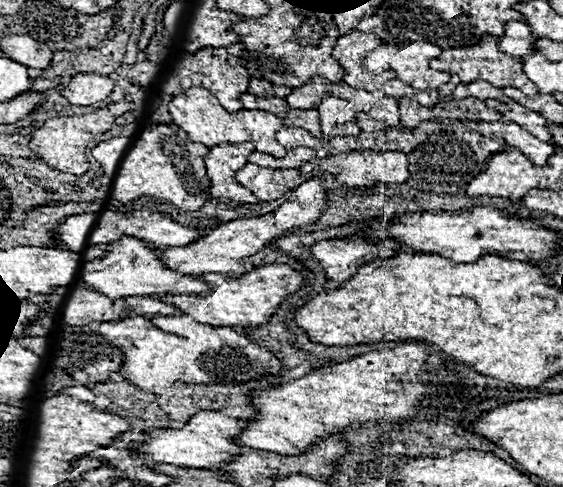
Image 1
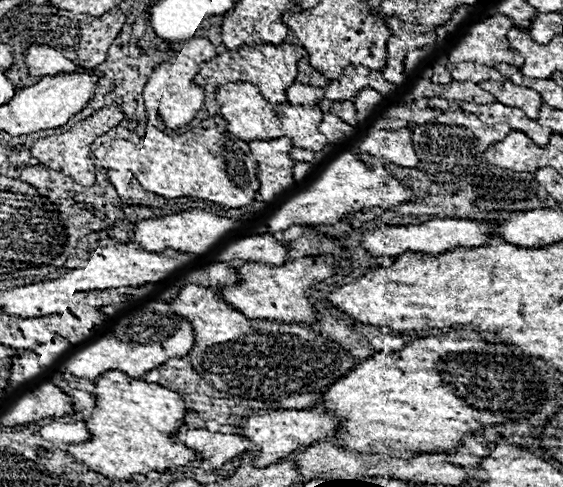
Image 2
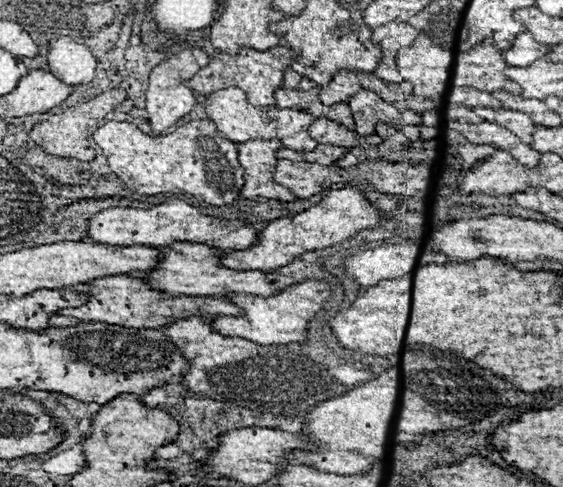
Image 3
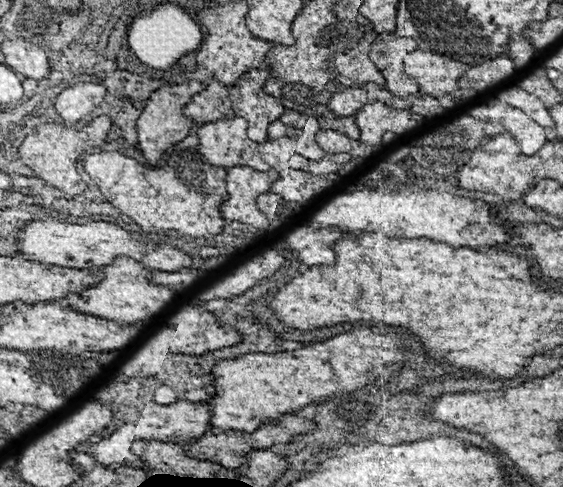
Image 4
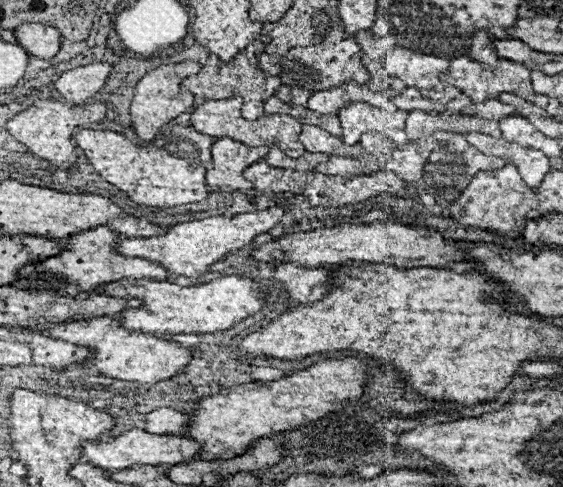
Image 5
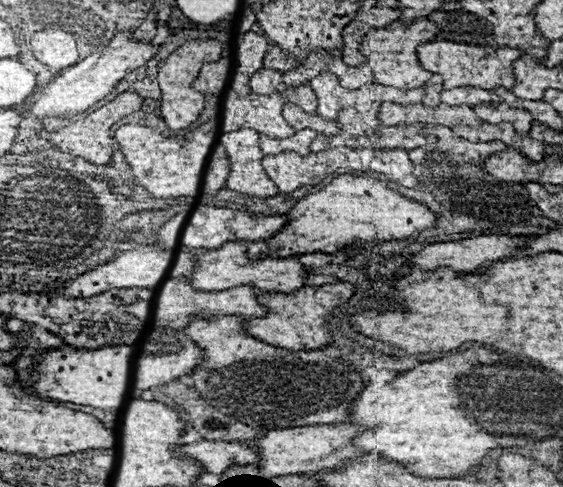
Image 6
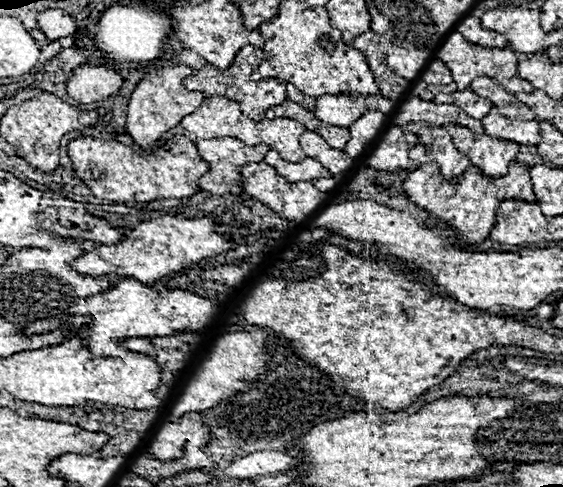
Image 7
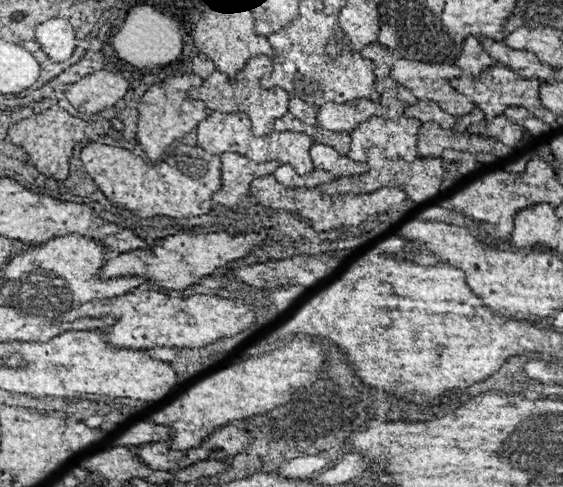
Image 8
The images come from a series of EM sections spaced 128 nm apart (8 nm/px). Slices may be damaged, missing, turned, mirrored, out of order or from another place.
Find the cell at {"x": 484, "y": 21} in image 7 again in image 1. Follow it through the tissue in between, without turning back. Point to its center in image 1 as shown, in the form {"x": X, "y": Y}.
{"x": 543, "y": 21}

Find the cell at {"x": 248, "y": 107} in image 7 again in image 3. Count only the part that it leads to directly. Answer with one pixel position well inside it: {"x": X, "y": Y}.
{"x": 259, "y": 73}

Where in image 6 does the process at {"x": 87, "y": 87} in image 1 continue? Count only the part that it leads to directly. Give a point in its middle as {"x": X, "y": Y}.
{"x": 56, "y": 49}

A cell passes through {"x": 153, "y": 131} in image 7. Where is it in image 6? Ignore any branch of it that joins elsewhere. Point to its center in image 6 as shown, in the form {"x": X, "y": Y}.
{"x": 181, "y": 106}

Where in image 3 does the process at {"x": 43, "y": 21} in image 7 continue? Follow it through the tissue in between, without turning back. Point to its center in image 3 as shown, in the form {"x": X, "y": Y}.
{"x": 0, "y": 33}

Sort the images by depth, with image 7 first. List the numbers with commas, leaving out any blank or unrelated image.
7, 8, 5, 4, 1, 3, 2, 6

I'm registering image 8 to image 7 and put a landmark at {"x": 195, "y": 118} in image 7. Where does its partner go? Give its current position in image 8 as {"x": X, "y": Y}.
{"x": 204, "y": 133}

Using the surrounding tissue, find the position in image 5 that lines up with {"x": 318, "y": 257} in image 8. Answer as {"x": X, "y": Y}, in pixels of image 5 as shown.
{"x": 307, "y": 240}

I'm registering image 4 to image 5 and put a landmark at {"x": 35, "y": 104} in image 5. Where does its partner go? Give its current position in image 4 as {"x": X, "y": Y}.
{"x": 36, "y": 127}

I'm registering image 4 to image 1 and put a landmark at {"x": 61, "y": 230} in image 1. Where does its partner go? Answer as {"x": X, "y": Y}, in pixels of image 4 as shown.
{"x": 59, "y": 246}

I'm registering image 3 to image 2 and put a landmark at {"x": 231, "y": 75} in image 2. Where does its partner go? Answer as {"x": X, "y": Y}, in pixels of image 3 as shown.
{"x": 223, "y": 78}

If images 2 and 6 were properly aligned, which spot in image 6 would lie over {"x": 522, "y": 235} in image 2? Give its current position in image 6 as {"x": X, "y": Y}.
{"x": 512, "y": 250}

